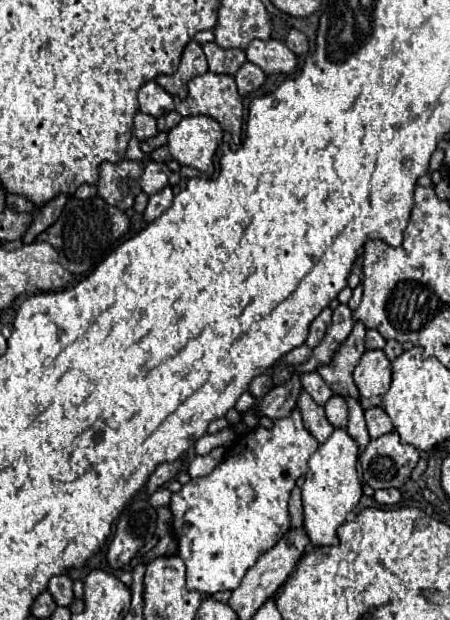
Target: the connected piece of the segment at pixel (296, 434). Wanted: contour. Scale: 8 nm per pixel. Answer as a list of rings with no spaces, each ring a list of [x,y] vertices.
[[[298,408],[292,412],[292,416],[286,416],[284,420],[274,420],[274,428],[272,430],[264,430],[262,426],[258,426],[252,434],[248,434],[244,438],[244,446],[232,446],[228,456],[224,458],[224,462],[220,462],[208,476],[202,476],[202,478],[194,478],[190,480],[188,484],[182,486],[180,492],[172,494],[172,500],[170,500],[170,510],[174,514],[174,532],[176,532],[176,540],[178,540],[178,556],[182,558],[182,562],[186,564],[186,588],[188,590],[196,590],[200,594],[214,594],[214,592],[220,592],[220,590],[234,590],[248,568],[252,568],[256,564],[256,560],[266,554],[286,532],[288,532],[288,522],[290,522],[290,516],[288,516],[288,498],[290,498],[290,490],[296,486],[296,480],[300,476],[304,476],[308,472],[308,458],[316,452],[318,448],[318,442],[316,438],[304,428],[304,422],[302,422],[302,416],[298,412]]]

